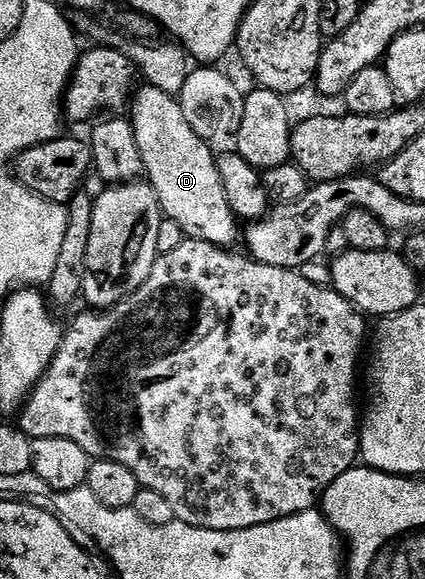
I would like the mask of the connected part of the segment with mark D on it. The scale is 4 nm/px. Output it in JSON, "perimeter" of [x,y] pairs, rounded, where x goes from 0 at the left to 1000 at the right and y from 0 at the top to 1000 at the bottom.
{"perimeter":[[[348,145],[329,147],[308,171],[304,209],[322,235],[322,256],[332,256],[344,313],[353,314],[369,332],[386,371],[416,380],[416,387],[426,387],[431,399],[447,409],[471,411],[504,425],[551,427],[548,421],[560,411],[565,416],[567,390],[544,364],[539,339],[529,339],[529,318],[520,314],[508,261],[496,261],[492,245],[454,228],[435,204],[424,171],[409,162],[379,157],[376,152]]]}

